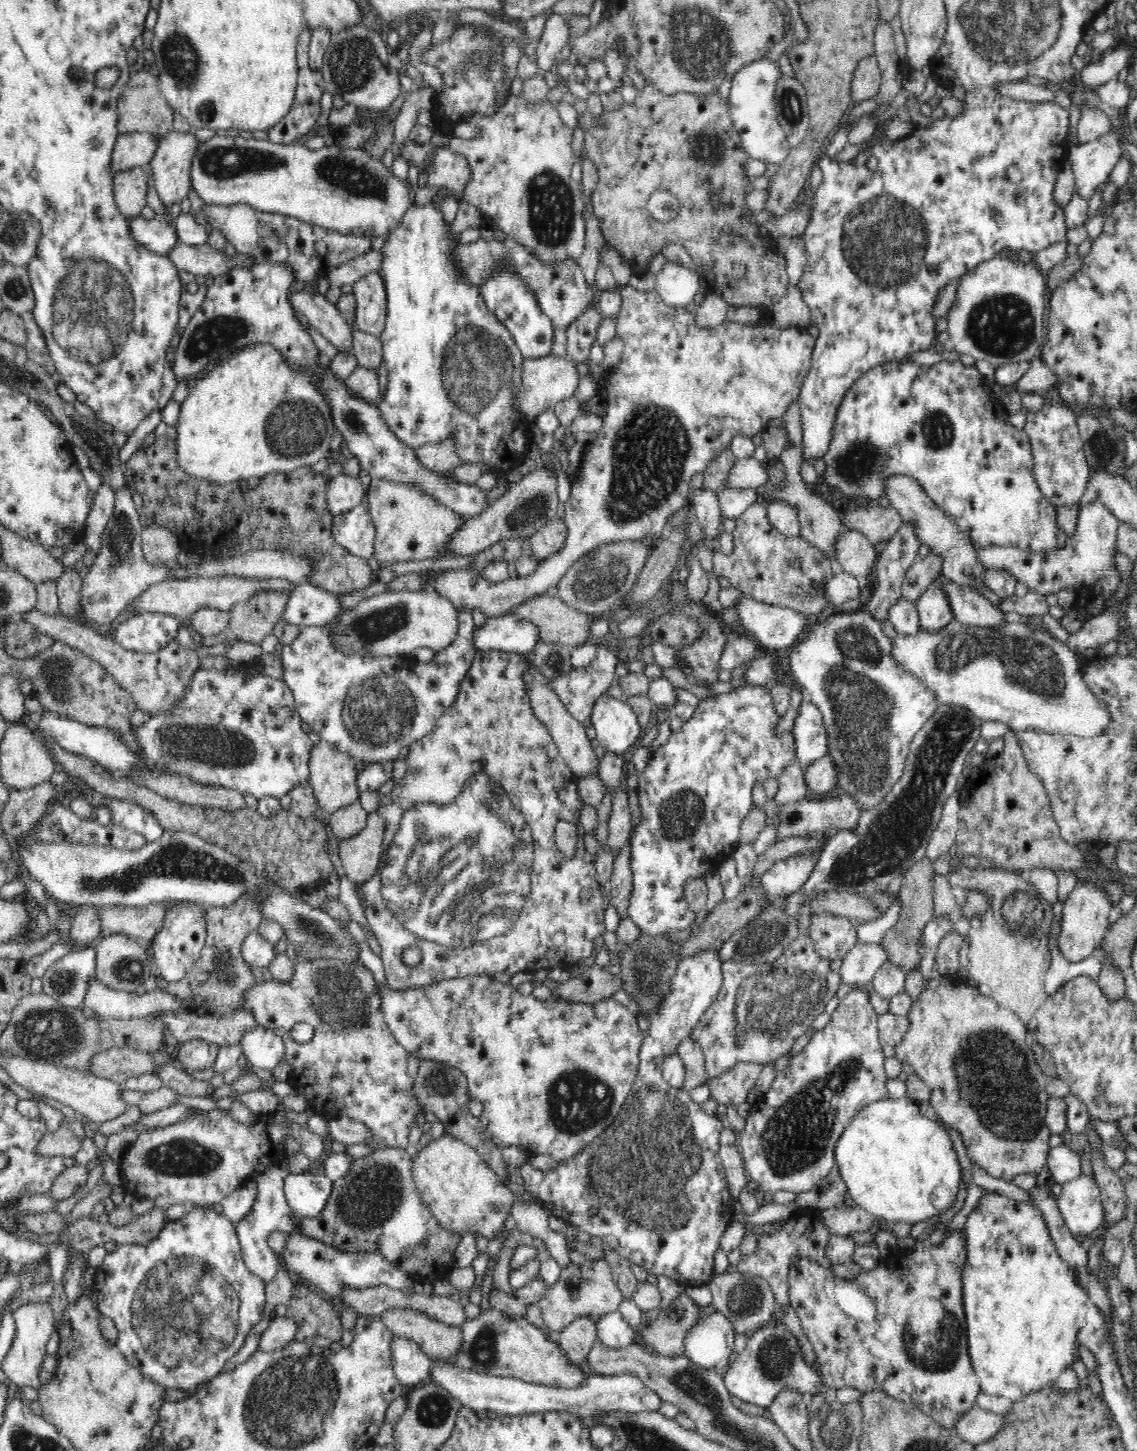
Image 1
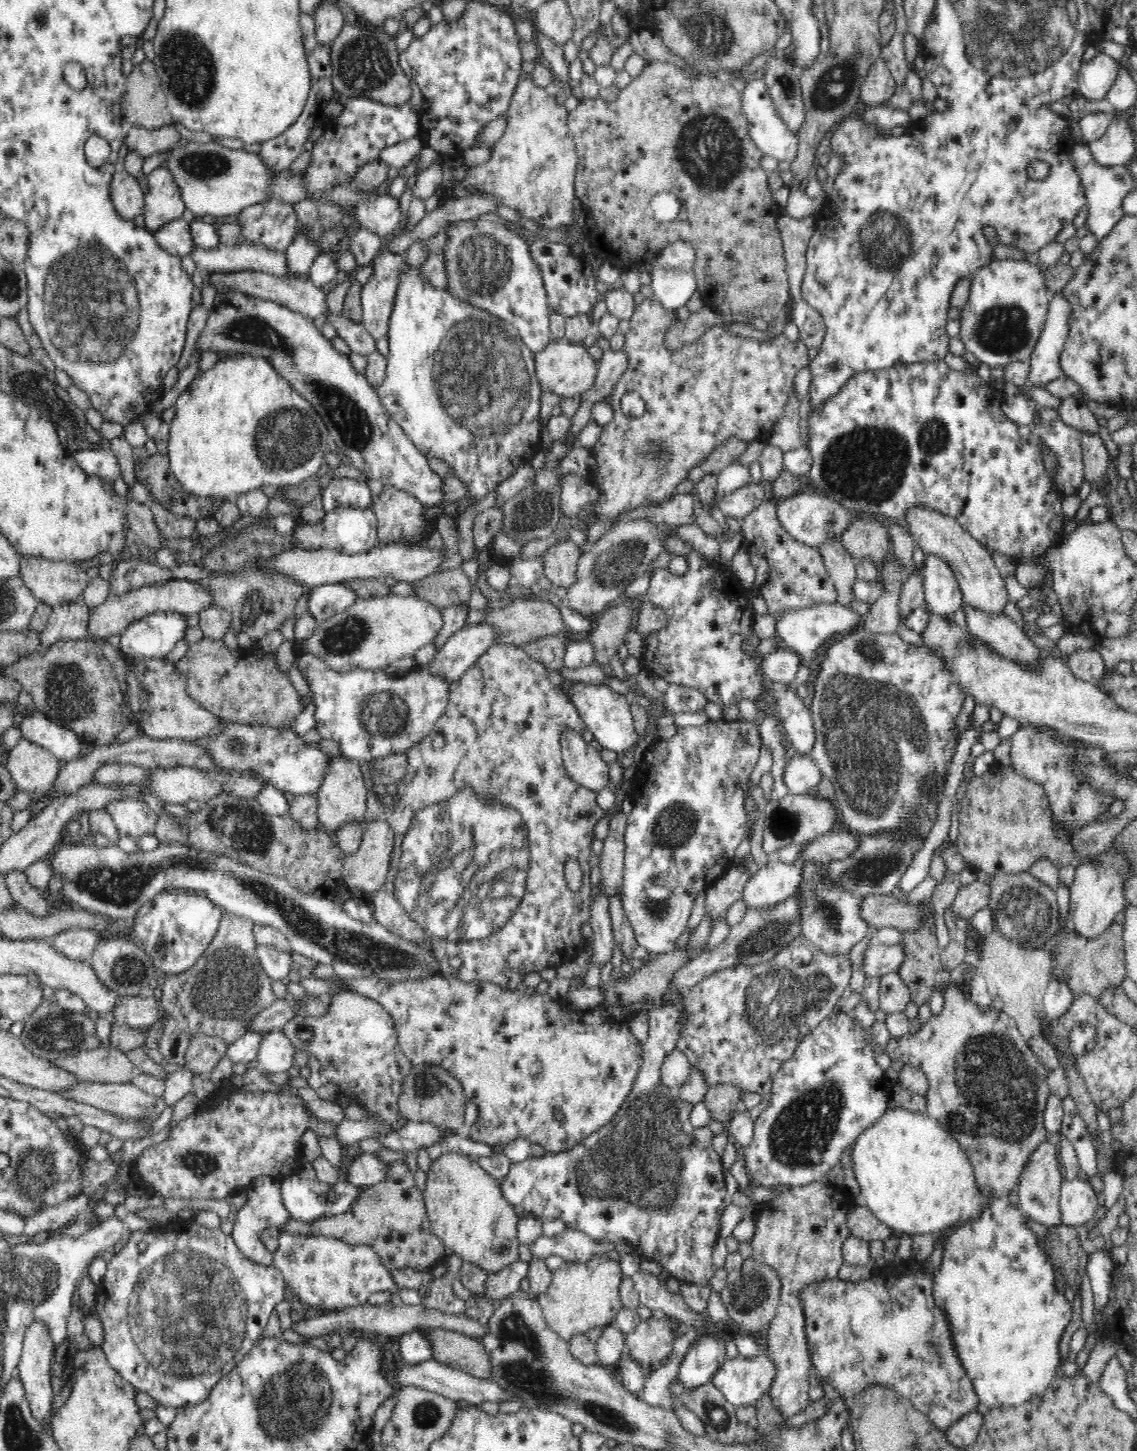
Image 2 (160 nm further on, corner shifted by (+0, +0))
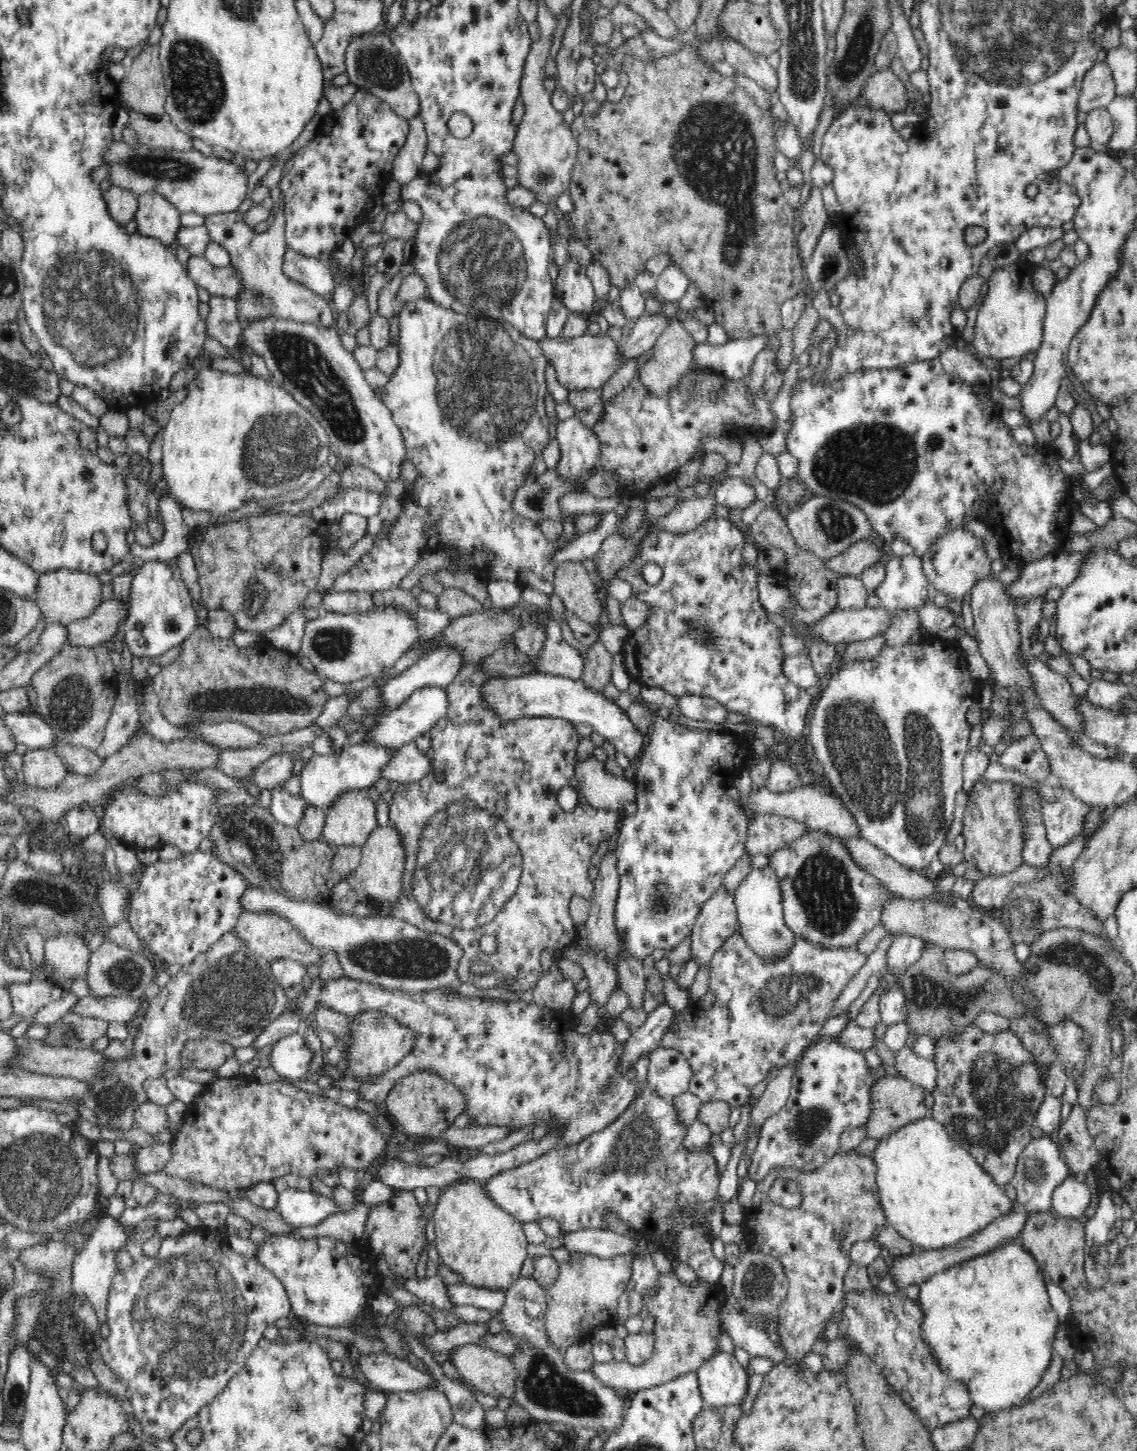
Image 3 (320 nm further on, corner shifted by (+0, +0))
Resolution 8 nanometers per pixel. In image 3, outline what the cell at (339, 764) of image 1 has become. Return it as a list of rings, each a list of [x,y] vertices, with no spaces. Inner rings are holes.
[[[348,790],[326,808],[322,838],[335,848],[342,843],[362,848],[378,826],[376,804],[369,797],[368,790]]]

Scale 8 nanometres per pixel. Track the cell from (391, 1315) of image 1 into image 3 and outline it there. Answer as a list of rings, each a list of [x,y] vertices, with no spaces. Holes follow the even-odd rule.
[[[464,1343],[457,1347],[450,1361],[476,1389],[496,1399],[514,1400],[516,1369],[508,1356],[488,1347],[484,1349],[479,1343]]]

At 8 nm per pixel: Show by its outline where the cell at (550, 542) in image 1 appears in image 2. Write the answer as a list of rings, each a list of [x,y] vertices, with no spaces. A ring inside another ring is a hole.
[[[564,538],[542,554],[543,574],[554,588],[562,586],[568,589],[572,586],[575,581],[576,564],[581,553],[577,544],[574,544],[570,538]]]

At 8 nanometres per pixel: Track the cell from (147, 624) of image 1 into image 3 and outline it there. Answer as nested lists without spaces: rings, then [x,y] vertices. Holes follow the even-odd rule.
[[[160,560],[140,562],[140,569],[131,581],[127,604],[129,604],[129,607],[127,610],[127,619],[123,622],[123,641],[127,644],[133,657],[148,657],[152,659],[166,654],[168,650],[181,645],[198,626],[196,609],[192,606],[192,597],[183,581],[177,563]]]

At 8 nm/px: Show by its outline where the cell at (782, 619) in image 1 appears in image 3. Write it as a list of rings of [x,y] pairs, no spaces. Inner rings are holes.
[[[837,607],[832,614],[822,615],[822,620],[810,630],[810,638],[822,636],[832,644],[852,643],[858,640],[874,638],[876,634],[885,634],[890,626],[890,611],[879,607],[842,610]]]

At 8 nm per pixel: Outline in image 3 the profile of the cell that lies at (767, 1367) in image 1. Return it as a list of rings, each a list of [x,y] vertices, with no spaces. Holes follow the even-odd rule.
[[[719,1350],[698,1370],[705,1408],[724,1408],[743,1402],[747,1395],[748,1377],[750,1372],[736,1361],[733,1354]]]

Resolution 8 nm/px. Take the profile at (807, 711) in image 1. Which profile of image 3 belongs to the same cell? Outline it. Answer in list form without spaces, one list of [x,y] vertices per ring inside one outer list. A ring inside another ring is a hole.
[[[715,516],[708,517],[696,528],[686,533],[673,533],[656,528],[656,530],[644,540],[642,548],[640,548],[640,554],[635,558],[634,564],[628,566],[628,570],[624,570],[622,577],[626,582],[630,582],[632,586],[632,596],[643,600],[647,604],[649,615],[644,621],[644,624],[641,624],[636,630],[628,632],[625,643],[621,648],[621,652],[625,656],[624,665],[626,665],[626,671],[628,671],[630,679],[639,682],[642,686],[660,688],[670,693],[670,695],[676,699],[683,698],[687,695],[696,695],[704,698],[709,697],[724,706],[729,712],[744,714],[754,722],[765,725],[766,727],[778,728],[782,731],[784,736],[800,744],[804,742],[803,732],[806,728],[806,722],[808,722],[808,708],[810,708],[813,696],[810,694],[809,690],[800,689],[783,674],[783,663],[784,659],[787,657],[780,647],[782,631],[768,620],[767,612],[759,601],[758,569],[752,567],[750,562],[744,561],[744,557],[742,557],[744,544],[746,544],[748,540],[748,532],[740,523],[730,518],[724,519]],[[648,562],[653,562],[662,568],[663,575],[657,584],[651,585],[650,583],[646,583],[644,577],[642,577],[642,568],[644,568]]]

